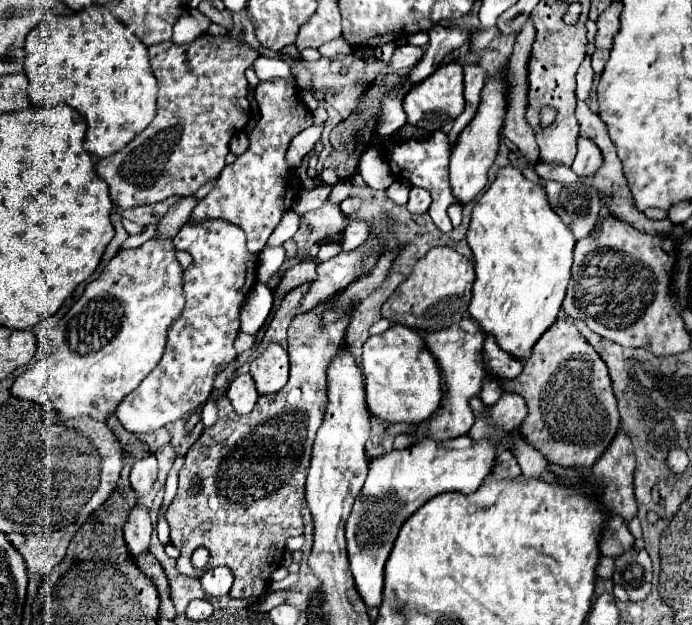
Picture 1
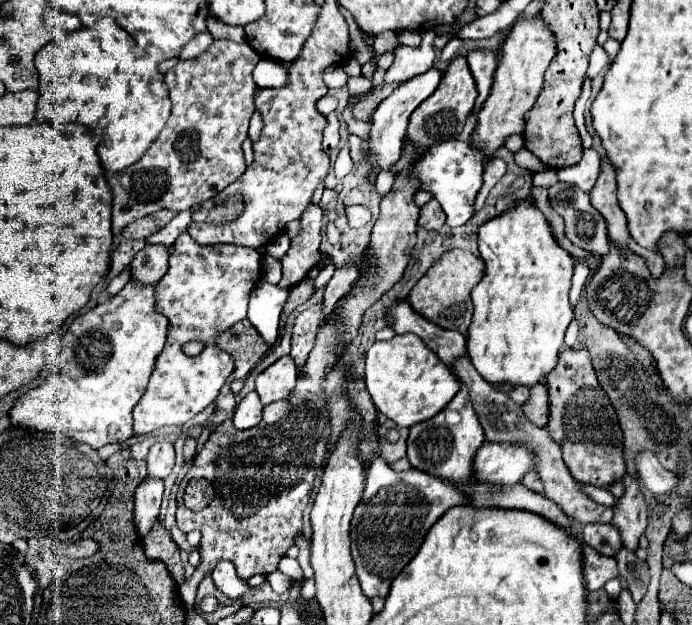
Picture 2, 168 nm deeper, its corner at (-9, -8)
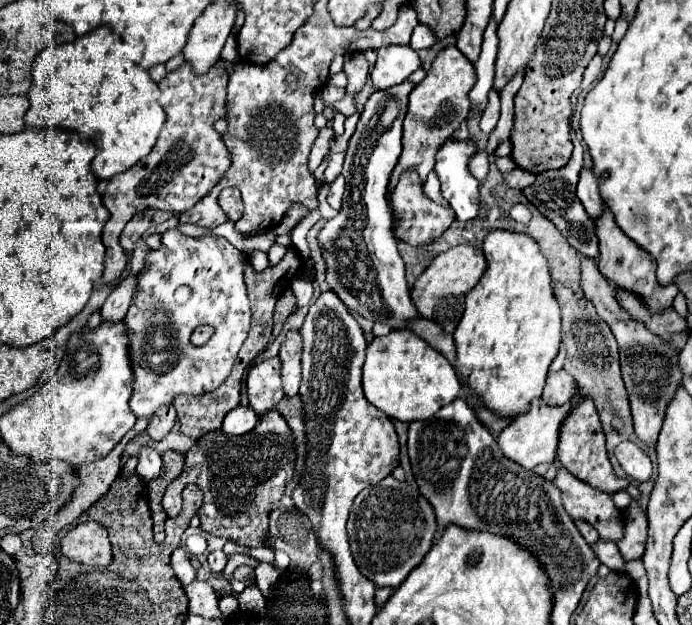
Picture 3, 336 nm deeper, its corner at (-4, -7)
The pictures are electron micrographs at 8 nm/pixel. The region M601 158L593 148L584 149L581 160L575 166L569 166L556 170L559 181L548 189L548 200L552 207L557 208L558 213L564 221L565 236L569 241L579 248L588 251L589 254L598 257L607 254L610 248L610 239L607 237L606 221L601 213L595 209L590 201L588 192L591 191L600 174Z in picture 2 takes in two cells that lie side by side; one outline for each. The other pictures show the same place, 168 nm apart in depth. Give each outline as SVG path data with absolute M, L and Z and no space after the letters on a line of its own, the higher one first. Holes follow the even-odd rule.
M593 148L584 149L581 160L575 166L556 170L558 179L588 193L599 177L601 160Z
M558 181L548 189L548 200L550 205L557 208L558 213L562 216L565 236L572 244L598 257L608 253L611 243L607 237L606 221L601 213L598 213L598 210L592 206L588 193L573 187L572 184Z

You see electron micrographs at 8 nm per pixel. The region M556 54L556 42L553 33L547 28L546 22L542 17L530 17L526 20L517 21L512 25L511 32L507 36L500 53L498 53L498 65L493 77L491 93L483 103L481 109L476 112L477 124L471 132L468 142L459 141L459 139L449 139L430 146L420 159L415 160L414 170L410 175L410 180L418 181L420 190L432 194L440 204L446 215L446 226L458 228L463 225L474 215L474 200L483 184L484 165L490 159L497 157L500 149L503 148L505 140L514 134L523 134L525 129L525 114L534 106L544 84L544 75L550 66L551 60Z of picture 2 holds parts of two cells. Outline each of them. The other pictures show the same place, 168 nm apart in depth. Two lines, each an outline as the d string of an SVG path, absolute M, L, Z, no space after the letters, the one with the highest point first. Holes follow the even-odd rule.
M530 17L512 25L500 53L493 77L491 93L476 112L477 124L469 138L472 150L484 155L484 163L497 157L505 140L514 134L523 134L525 114L534 106L544 84L544 75L556 54L553 33L547 28L542 17Z
M449 139L430 146L420 159L415 160L410 180L418 181L420 190L432 194L446 215L446 226L458 228L474 215L474 200L483 184L484 155L472 150L469 141Z

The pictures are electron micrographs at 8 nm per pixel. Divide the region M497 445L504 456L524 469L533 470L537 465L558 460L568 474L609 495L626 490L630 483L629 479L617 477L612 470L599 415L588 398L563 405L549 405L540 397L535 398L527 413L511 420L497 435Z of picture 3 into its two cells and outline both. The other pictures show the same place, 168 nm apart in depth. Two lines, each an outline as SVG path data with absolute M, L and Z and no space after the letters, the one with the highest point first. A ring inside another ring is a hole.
M535 398L529 404L527 413L518 415L497 435L497 445L509 460L515 461L524 469L533 470L537 465L553 463L557 460L560 431L568 414L572 412L574 402L563 405L549 405L543 399Z
M588 398L576 399L572 412L568 414L568 418L562 424L557 460L562 468L568 471L568 474L574 475L588 486L600 489L609 495L626 490L630 483L629 479L617 477L612 470L599 415L594 403Z

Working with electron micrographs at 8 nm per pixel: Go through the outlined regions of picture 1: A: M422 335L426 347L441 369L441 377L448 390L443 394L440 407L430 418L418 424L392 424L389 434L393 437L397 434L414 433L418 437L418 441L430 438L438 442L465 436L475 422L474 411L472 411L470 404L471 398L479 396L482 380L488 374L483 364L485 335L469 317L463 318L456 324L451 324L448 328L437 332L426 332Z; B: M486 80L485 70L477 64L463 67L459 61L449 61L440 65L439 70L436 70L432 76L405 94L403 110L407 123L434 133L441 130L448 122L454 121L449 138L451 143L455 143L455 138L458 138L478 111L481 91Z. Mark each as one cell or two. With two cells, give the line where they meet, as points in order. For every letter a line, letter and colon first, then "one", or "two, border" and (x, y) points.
A: one
B: two, border (463, 67), (464, 107), (454, 120)

